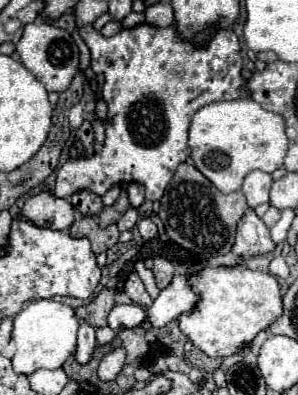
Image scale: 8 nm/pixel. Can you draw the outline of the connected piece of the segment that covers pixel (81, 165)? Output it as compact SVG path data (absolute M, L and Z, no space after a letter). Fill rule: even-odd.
M141 23L133 29L121 29L113 37L103 37L97 29L93 29L93 25L85 25L79 31L79 35L83 37L85 45L91 51L91 69L99 71L105 77L101 95L109 107L107 121L105 121L107 139L103 149L91 155L89 159L67 161L57 171L57 183L53 193L61 197L69 197L77 189L91 189L91 191L97 191L97 195L105 195L105 191L113 185L139 183L145 187L145 199L159 201L177 165L189 157L187 131L197 109L215 101L247 97L245 79L241 77L243 59L241 59L239 39L231 29L217 29L217 33L213 35L213 39L209 39L209 43L189 43L179 37L173 25L161 29L149 23ZM213 57L221 57L225 61L223 71L229 71L229 73L213 75L211 71Z

